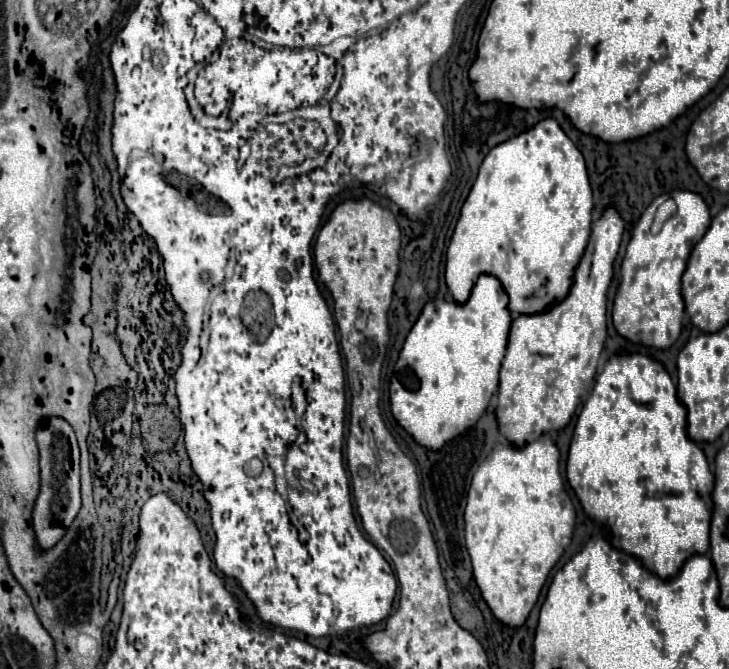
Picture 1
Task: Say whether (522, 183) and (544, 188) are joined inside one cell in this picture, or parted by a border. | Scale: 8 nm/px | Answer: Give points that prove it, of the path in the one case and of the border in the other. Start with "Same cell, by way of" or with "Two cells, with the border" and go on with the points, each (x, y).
Same cell, by way of (534, 185)

